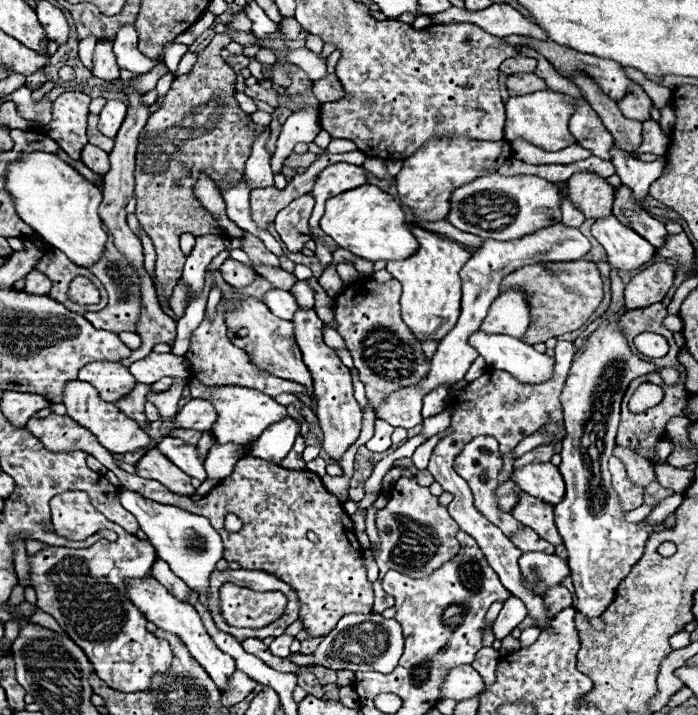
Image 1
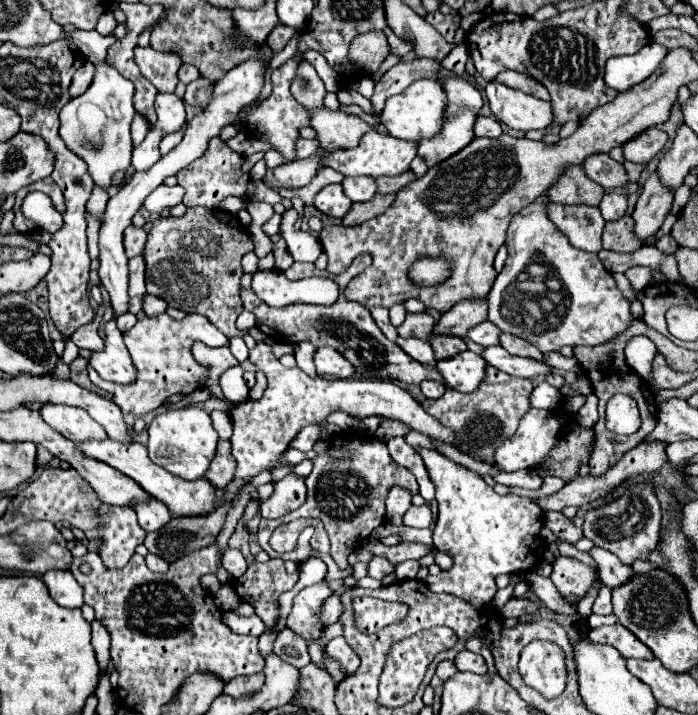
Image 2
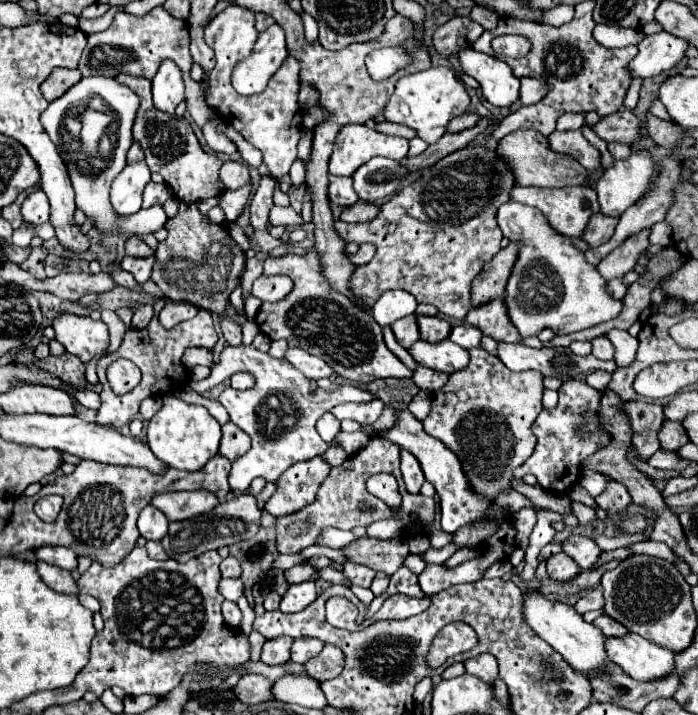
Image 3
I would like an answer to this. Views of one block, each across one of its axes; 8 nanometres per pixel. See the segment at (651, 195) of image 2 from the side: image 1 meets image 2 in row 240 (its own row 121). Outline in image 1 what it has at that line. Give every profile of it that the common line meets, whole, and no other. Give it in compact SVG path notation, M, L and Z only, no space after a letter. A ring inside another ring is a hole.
M630 84L630 90L626 92L626 96L618 100L618 108L626 118L636 118L636 120L646 122L650 118L652 100L638 84Z

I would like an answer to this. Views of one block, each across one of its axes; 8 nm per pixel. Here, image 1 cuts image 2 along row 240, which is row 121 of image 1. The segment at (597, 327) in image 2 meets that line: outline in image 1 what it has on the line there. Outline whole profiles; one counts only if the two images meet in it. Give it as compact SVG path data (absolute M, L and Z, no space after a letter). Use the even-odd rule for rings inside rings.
M538 90L524 96L510 96L506 102L506 140L524 138L530 144L546 150L546 152L558 152L568 148L576 142L576 138L568 130L568 122L574 114L576 100L568 94L554 92L554 90Z

